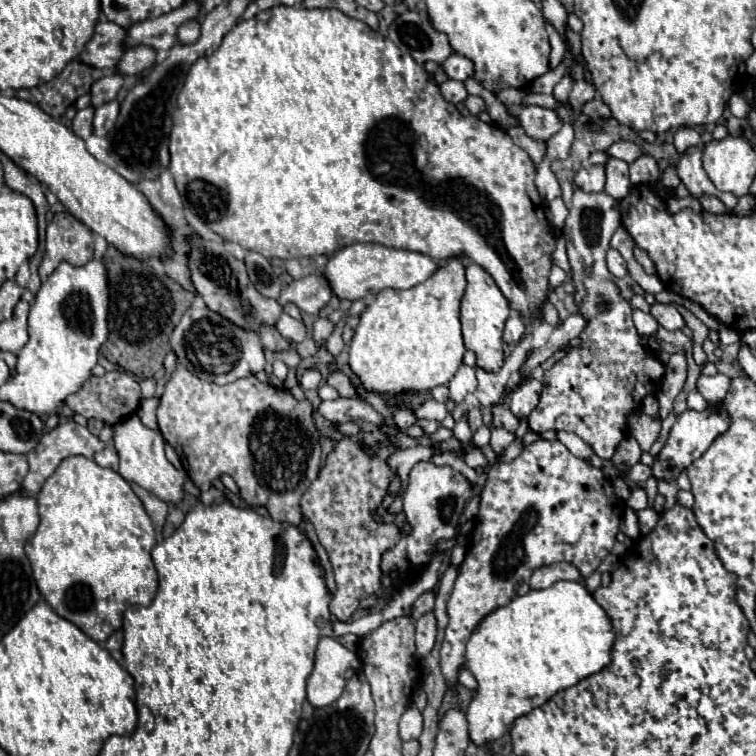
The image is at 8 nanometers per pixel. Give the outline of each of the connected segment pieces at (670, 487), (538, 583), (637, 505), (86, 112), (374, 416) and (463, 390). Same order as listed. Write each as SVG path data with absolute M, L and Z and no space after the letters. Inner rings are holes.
M659 481L659 493L665 497L665 507L663 509L671 509L677 503L679 487L675 483L669 483L669 481Z
M555 563L555 565L535 569L529 579L529 585L531 585L531 589L545 589L545 587L551 587L555 581L561 581L561 579L577 581L579 577L581 575L579 575L577 567L573 567L571 563Z
M635 487L635 489L631 491L631 497L627 499L627 505L629 505L629 507L633 507L635 511L639 511L639 509L645 509L645 507L649 505L645 489L643 489L643 487Z
M89 105L81 111L77 111L75 119L73 119L73 133L81 139L87 139L93 133L93 113L95 109Z
M335 399L335 401L321 401L317 411L333 423L347 423L353 421L361 427L363 433L369 433L369 423L373 425L383 425L383 417L369 405L359 399ZM365 425L365 427L363 427Z
M461 365L459 371L455 373L453 381L449 383L449 399L459 403L465 399L467 393L473 393L477 389L477 379L475 379L475 367Z

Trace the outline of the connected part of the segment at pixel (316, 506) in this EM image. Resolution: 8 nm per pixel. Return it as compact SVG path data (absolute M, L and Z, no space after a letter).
M347 437L341 439L335 443L333 453L327 457L325 467L319 471L319 477L311 483L301 499L303 517L313 523L319 543L325 547L335 573L337 593L331 599L329 611L339 621L349 621L357 611L359 599L379 591L381 553L399 541L397 525L375 523L371 517L377 505L381 505L381 499L387 495L387 487L393 477L393 471L385 463L391 453L393 447L379 445L377 457L371 459L357 443Z

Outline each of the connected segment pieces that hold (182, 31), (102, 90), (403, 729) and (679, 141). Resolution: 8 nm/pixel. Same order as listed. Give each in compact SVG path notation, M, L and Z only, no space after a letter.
M187 21L187 23L183 23L183 25L179 27L179 31L177 31L177 41L179 41L179 43L195 43L197 37L199 37L199 33L201 33L199 21Z
M113 71L113 73L101 77L99 81L95 81L95 85L91 87L91 103L93 103L93 107L99 107L99 105L115 99L121 87L123 87L123 75L117 73L117 71Z
M409 705L399 721L399 735L401 735L401 739L407 741L407 739L417 739L421 735L421 731L423 731L421 711L415 705Z
M683 127L683 129L679 129L679 131L675 133L675 147L677 147L679 153L683 153L687 147L697 145L699 141L701 141L699 133L697 133L695 129L691 129L691 127Z

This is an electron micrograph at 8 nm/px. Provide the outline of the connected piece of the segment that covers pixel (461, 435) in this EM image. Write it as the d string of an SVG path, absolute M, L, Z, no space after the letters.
M463 417L463 419L457 421L457 425L455 425L455 429L453 429L453 437L457 437L463 445L473 445L473 443L471 443L473 433L471 433L471 429L469 429L469 425L467 425L467 417Z

